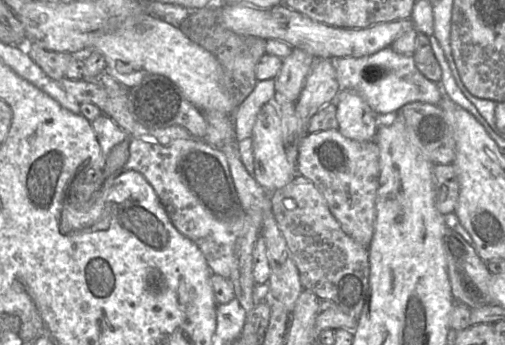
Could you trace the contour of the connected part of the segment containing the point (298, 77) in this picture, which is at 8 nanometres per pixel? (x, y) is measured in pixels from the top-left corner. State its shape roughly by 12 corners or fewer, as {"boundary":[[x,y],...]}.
{"boundary":[[293,48],[274,79],[276,92],[295,103],[313,60]]}

